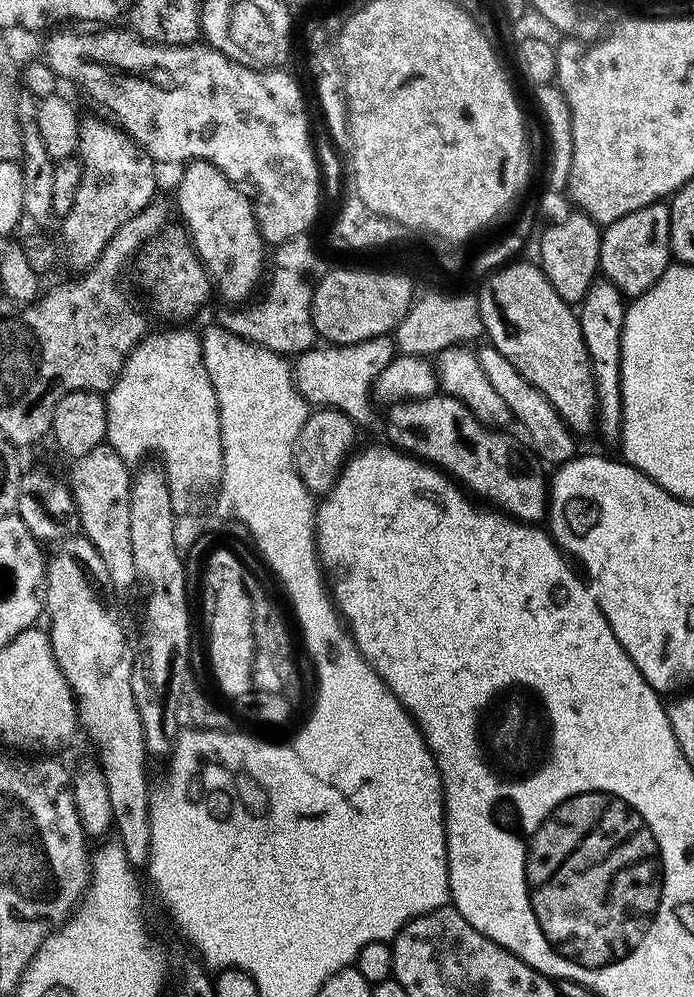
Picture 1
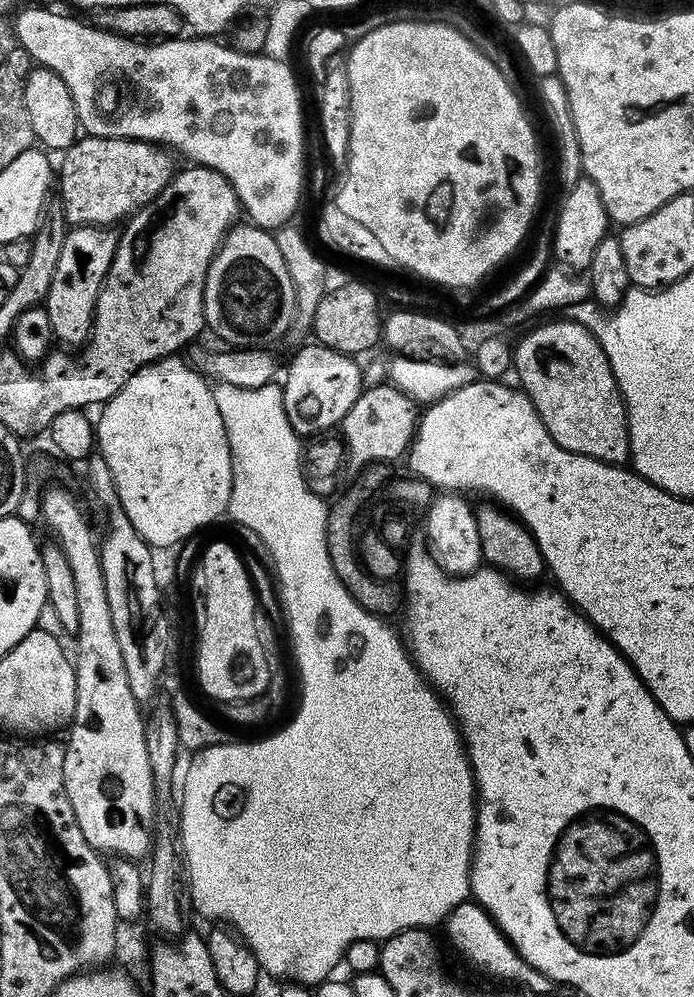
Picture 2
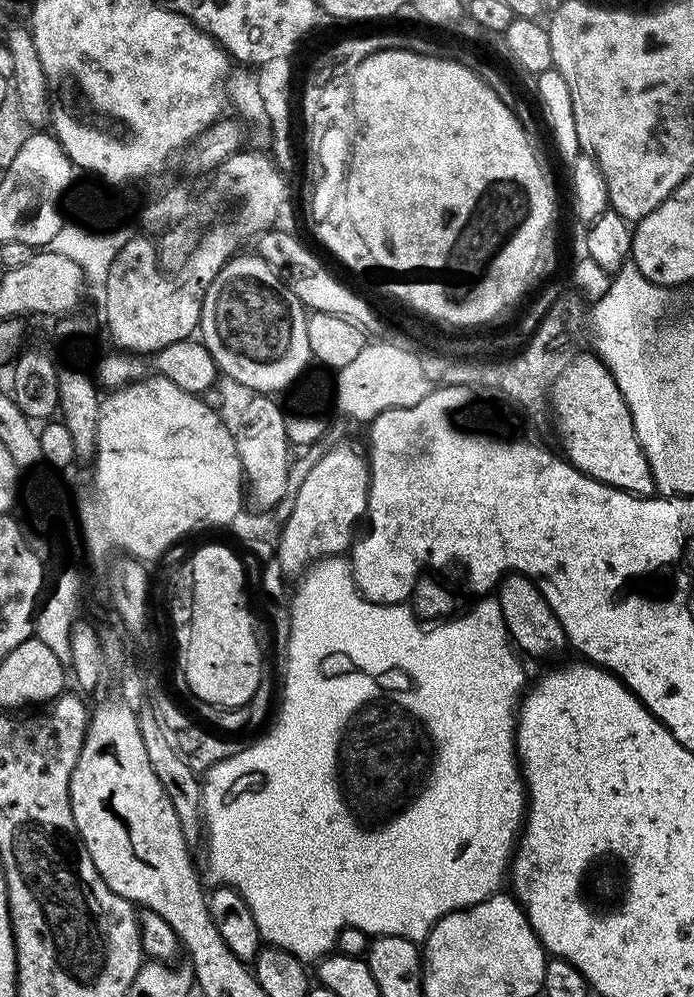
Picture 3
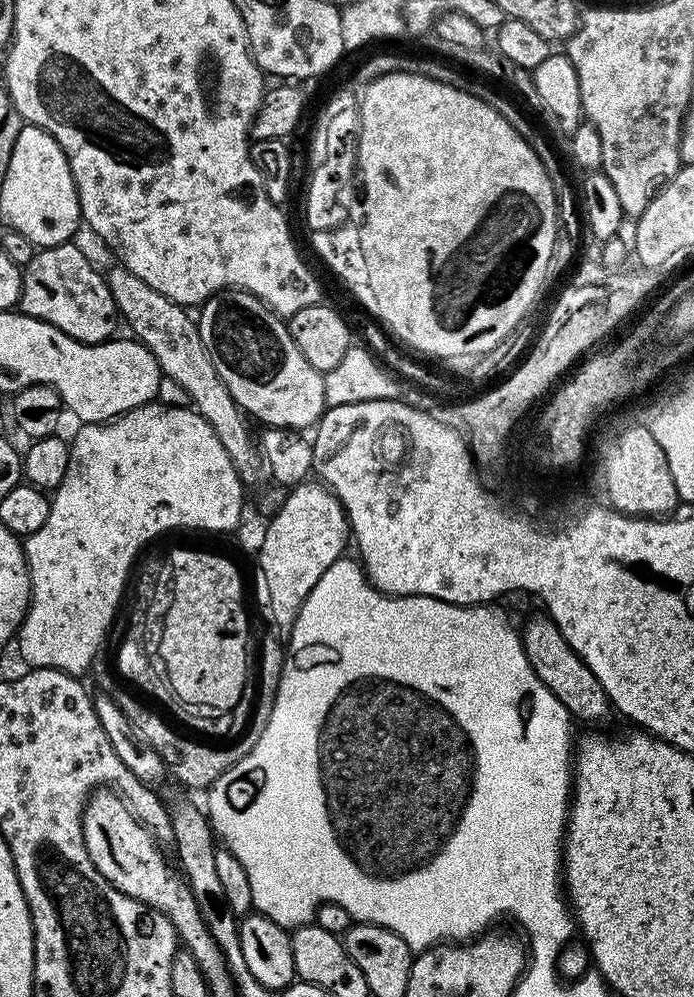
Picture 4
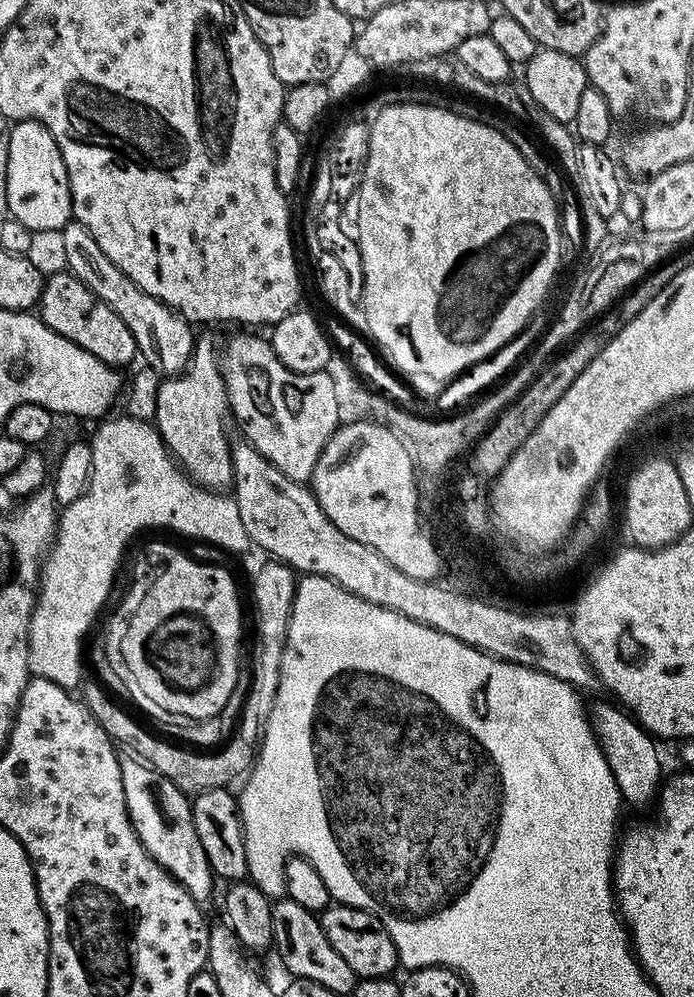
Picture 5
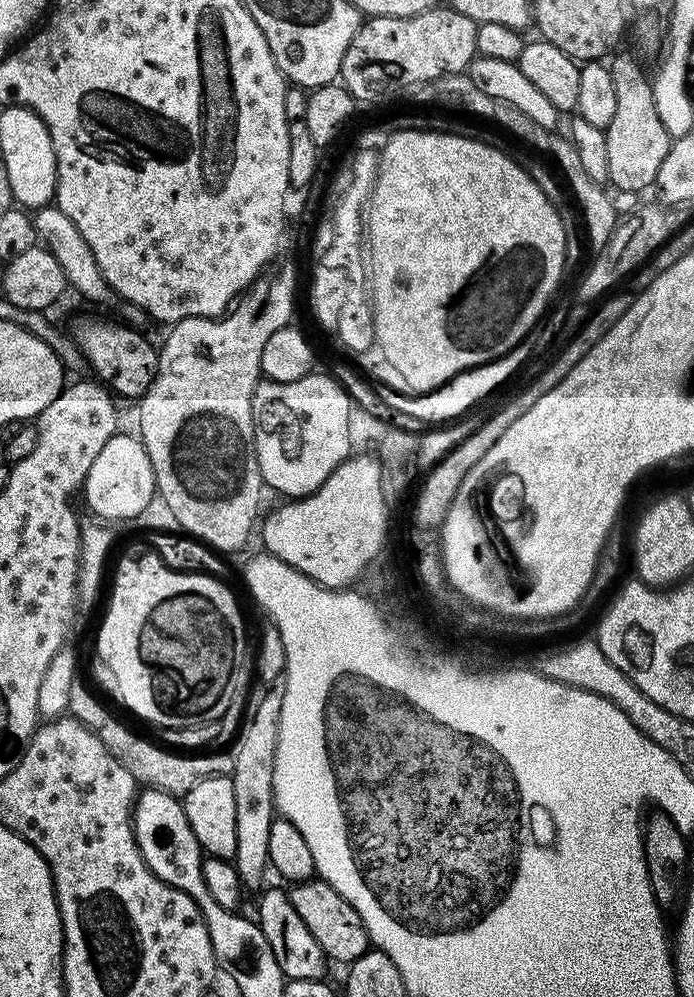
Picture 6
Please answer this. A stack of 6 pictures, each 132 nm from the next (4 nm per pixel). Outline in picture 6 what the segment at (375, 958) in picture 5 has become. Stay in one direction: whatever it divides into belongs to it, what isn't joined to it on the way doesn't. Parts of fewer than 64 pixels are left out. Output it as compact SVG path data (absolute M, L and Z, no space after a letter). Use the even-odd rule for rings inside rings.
M313 878L310 880L301 880L291 885L288 892L288 900L298 910L298 918L306 922L306 930L314 934L314 942L322 946L325 957L329 961L337 960L343 966L351 966L355 960L362 958L362 954L370 951L370 941L368 931L354 906L338 894L326 883L325 880Z

